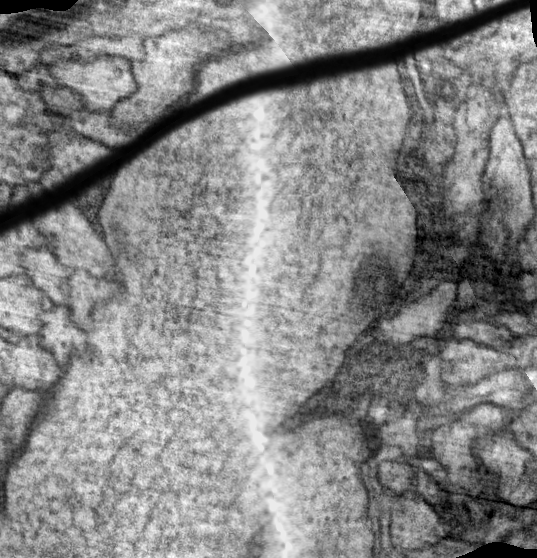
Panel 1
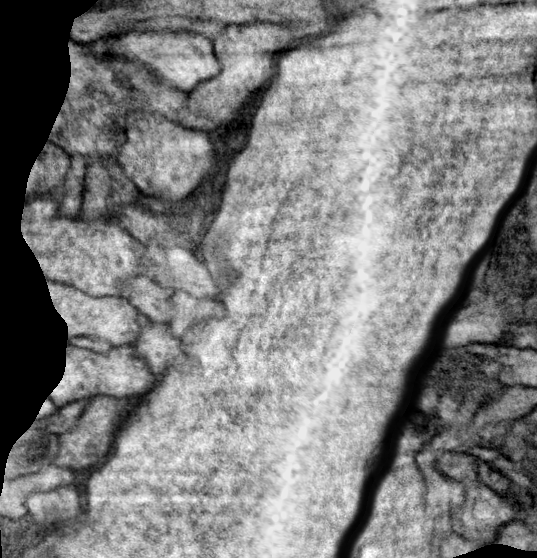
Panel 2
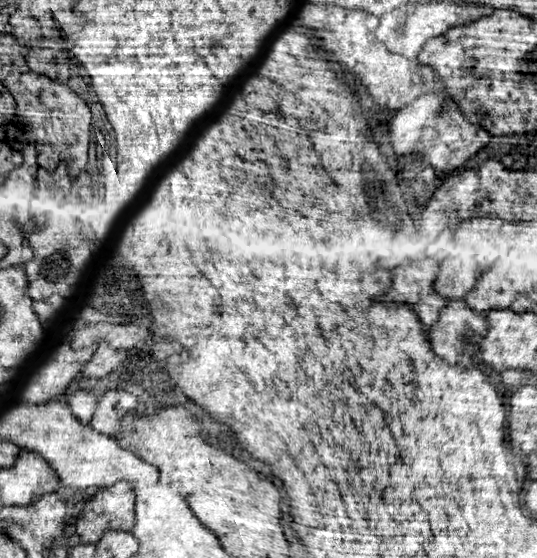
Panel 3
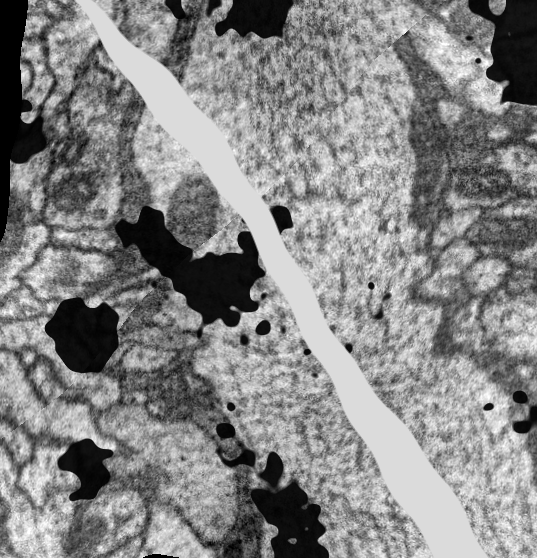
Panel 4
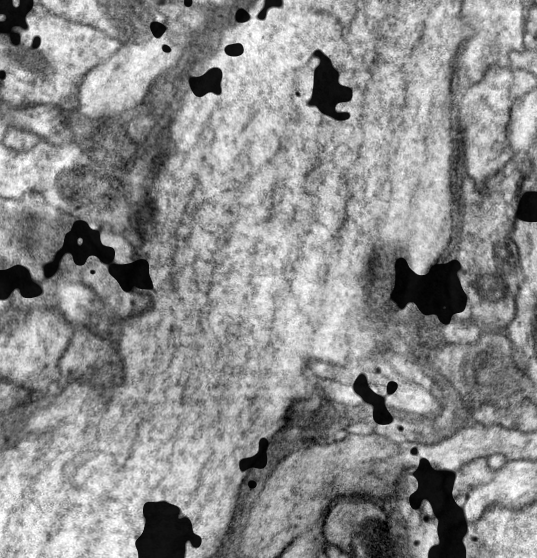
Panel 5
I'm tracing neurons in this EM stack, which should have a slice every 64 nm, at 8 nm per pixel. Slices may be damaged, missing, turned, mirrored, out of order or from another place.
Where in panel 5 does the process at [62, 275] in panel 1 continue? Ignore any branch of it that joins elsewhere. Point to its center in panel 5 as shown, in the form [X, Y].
[78, 304]

